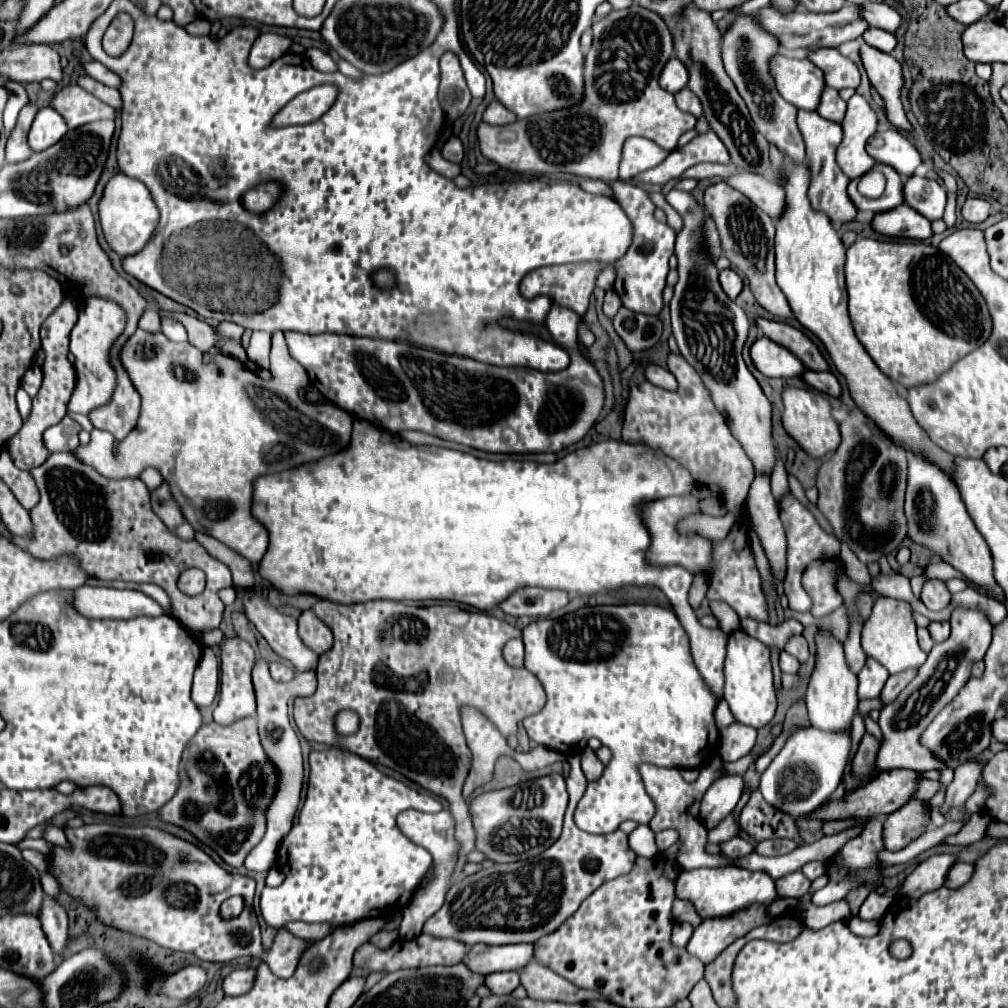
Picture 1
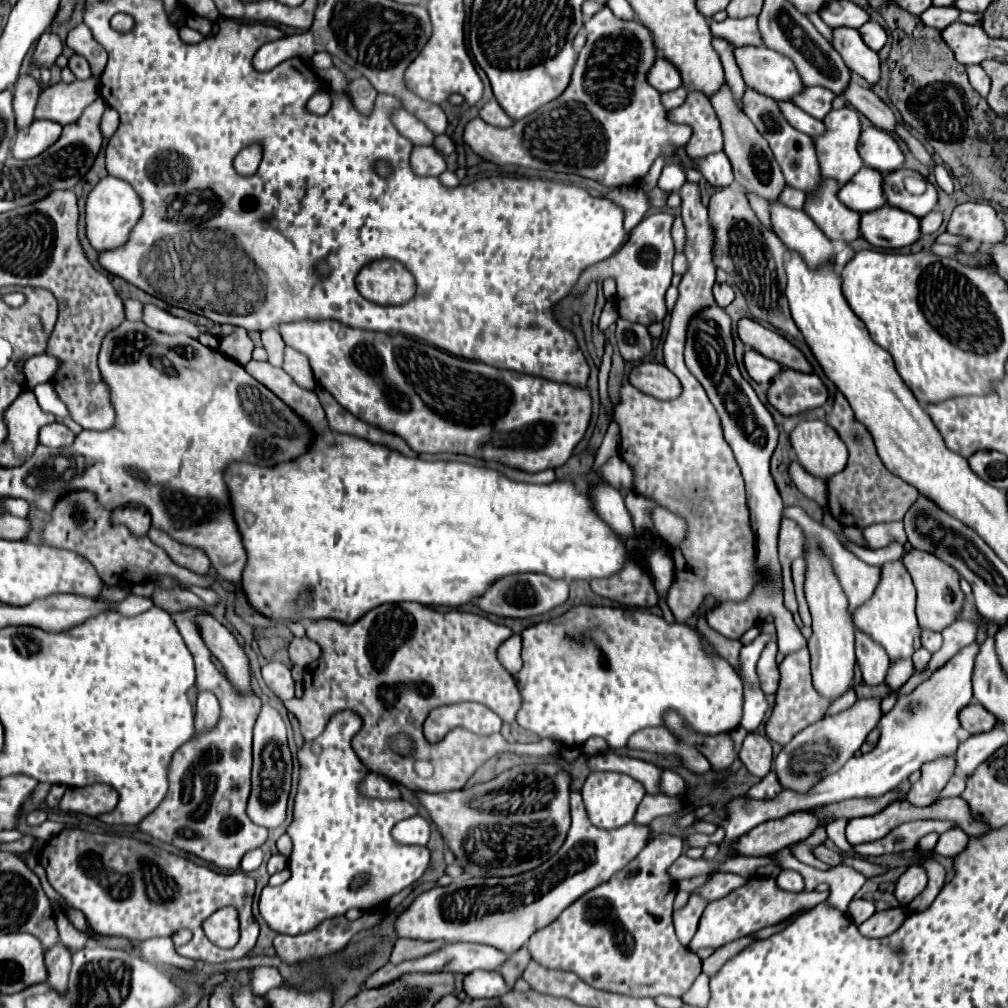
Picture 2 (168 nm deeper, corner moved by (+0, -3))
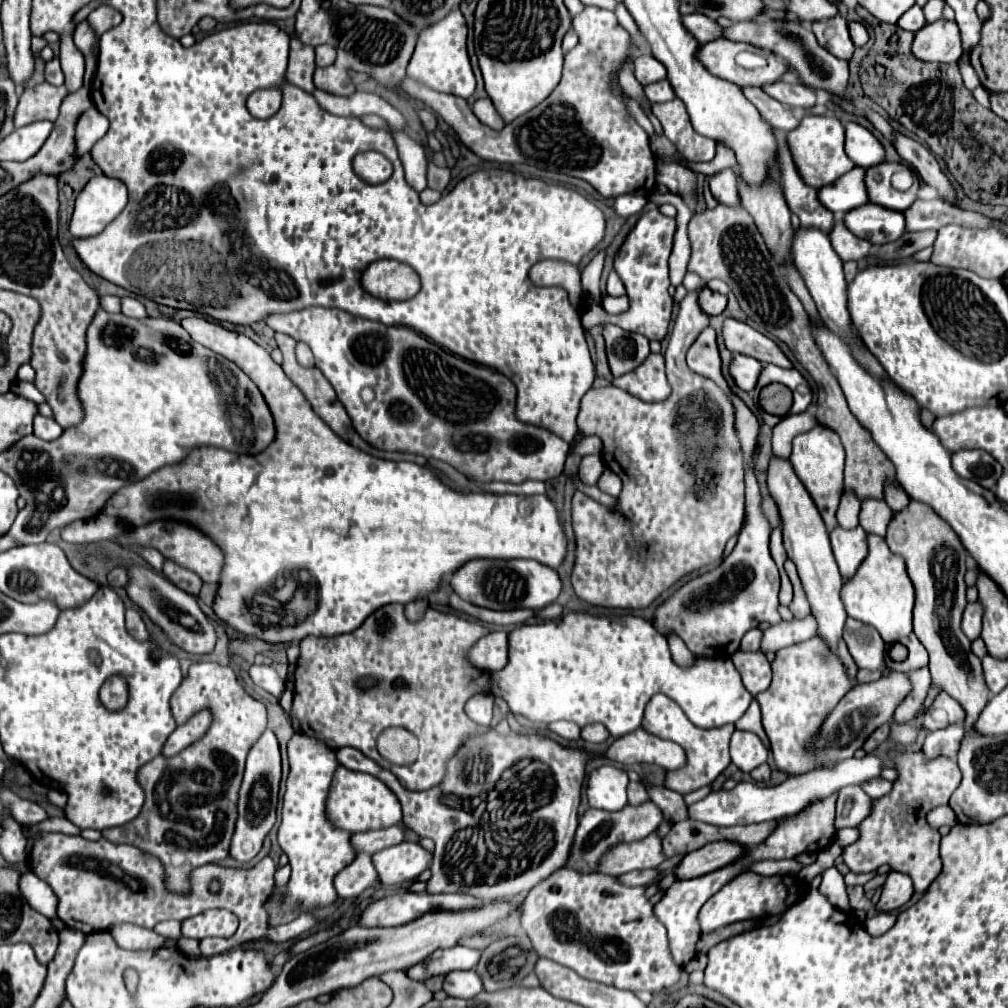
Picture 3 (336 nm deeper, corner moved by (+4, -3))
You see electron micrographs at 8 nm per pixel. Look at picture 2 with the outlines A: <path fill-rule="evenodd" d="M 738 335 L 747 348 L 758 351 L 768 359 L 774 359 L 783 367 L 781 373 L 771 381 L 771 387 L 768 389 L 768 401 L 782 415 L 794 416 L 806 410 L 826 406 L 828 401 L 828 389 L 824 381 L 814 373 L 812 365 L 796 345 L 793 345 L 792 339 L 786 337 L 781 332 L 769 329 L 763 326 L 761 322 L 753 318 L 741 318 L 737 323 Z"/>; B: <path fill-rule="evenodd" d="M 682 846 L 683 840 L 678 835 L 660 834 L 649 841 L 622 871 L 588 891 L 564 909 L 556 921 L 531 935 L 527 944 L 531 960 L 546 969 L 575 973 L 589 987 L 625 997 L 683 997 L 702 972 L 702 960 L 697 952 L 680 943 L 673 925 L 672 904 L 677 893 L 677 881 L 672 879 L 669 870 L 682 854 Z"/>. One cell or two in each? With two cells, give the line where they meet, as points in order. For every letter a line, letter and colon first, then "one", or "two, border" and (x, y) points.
A: two, border (783, 368), (788, 367), (802, 372), (813, 372)
B: one

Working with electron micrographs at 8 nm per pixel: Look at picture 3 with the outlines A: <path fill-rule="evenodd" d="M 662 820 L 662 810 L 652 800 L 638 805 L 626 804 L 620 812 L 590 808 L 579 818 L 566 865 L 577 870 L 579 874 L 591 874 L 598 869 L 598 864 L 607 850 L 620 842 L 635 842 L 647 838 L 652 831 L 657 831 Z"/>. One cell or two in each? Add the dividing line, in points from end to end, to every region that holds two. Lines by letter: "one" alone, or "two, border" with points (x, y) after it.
A: one

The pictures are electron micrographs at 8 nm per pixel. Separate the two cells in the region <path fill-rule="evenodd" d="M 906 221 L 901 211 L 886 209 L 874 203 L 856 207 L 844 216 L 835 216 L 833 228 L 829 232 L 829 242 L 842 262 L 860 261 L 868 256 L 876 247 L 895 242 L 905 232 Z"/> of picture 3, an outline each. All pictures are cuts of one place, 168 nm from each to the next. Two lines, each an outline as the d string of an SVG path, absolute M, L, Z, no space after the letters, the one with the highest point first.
M866 203L865 206L856 207L856 210L848 211L842 216L844 226L860 239L866 239L874 248L890 242L895 242L905 232L906 221L901 211L886 209L874 203Z
M835 216L833 228L829 232L829 242L836 254L840 256L842 262L860 261L874 251L874 246L866 239L851 233L844 226L843 218Z

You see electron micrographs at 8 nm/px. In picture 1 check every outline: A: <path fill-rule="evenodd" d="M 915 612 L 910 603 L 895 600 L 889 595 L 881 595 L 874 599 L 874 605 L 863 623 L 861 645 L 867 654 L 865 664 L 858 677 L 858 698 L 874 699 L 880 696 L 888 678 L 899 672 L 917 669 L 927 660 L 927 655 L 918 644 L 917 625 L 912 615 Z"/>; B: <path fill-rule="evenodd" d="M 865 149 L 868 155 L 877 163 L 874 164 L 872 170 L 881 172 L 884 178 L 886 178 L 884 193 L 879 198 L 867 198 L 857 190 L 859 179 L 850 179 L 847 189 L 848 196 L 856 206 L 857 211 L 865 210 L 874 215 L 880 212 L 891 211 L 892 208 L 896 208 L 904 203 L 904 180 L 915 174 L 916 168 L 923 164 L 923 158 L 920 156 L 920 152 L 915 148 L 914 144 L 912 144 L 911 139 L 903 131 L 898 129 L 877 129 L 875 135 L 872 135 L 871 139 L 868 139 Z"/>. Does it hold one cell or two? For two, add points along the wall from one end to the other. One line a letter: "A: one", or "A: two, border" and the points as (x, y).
A: two, border (867, 656), (869, 655), (877, 660), (890, 675)
B: two, border (877, 163), (891, 166), (904, 179)

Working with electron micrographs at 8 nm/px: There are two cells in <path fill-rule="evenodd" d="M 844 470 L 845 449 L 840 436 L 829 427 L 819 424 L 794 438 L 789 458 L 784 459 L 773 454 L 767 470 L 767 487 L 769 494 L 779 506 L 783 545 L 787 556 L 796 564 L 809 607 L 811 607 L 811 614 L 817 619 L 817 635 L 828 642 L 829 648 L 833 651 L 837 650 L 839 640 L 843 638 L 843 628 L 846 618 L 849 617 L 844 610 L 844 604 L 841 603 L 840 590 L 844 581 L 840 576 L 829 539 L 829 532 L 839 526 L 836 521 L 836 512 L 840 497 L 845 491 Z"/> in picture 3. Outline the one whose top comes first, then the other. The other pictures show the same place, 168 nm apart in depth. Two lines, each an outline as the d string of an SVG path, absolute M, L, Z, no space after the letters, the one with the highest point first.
M818 424L810 431L801 433L794 438L789 460L793 465L794 472L799 475L800 481L812 496L812 501L816 504L827 531L834 531L839 526L838 521L836 521L836 512L840 497L845 491L845 449L842 446L840 436L829 427Z
M773 454L768 464L767 487L769 494L779 506L783 545L787 556L796 564L805 595L811 607L813 618L817 619L817 635L828 642L829 648L837 650L839 640L843 638L843 628L849 617L841 603L840 590L843 587L842 576L831 549L829 532L812 501L812 496L794 472L789 458L784 459Z

